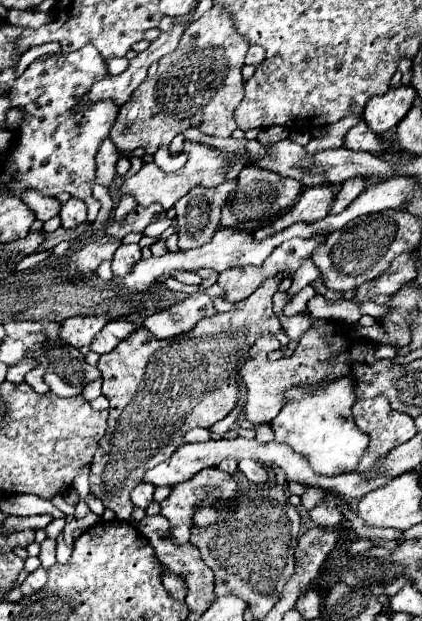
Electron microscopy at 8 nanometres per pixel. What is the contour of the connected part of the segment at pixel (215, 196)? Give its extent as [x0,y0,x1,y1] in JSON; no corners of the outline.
[175,181,237,249]

